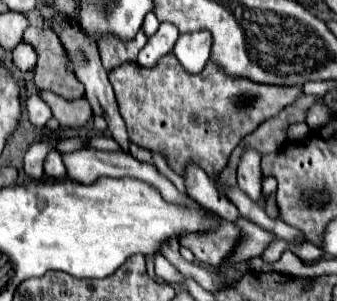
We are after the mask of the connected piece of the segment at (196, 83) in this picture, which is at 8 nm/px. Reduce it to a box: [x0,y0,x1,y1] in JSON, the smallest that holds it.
[109,54,301,178]

